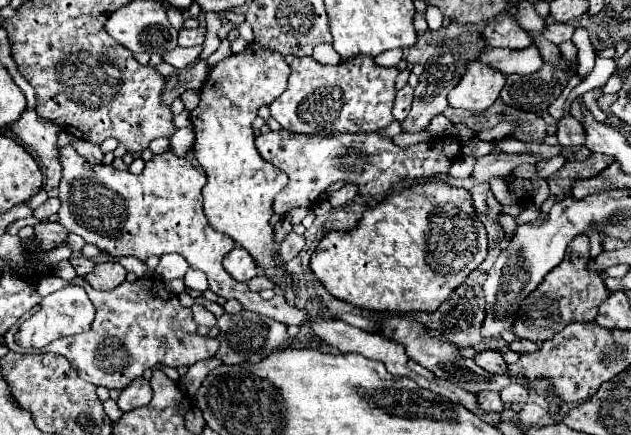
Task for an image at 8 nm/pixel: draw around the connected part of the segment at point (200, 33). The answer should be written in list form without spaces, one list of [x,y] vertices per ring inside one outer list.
[[[199,26],[193,30],[179,30],[179,46],[201,46],[205,40],[207,28]]]

